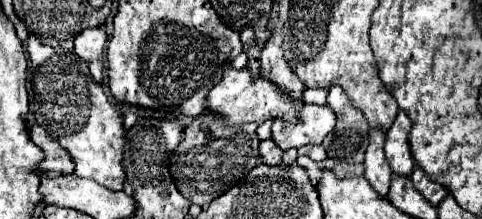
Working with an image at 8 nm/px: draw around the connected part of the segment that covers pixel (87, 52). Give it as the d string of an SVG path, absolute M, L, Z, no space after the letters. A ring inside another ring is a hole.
M85 29L75 37L75 53L81 55L81 59L87 61L91 77L95 81L103 79L103 59L105 59L105 29Z

